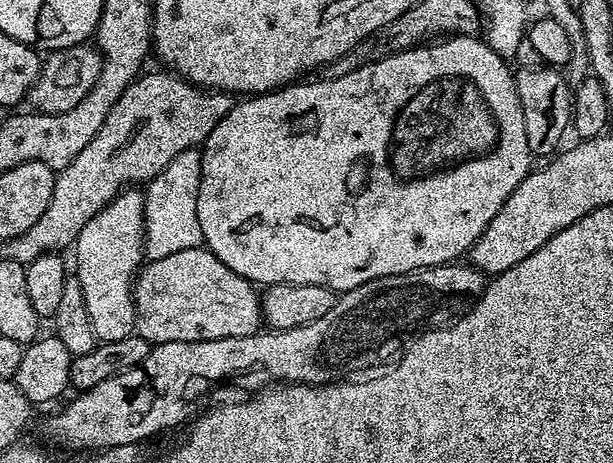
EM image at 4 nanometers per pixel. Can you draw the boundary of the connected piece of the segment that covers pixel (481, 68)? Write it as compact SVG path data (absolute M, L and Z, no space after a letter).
M452 35L447 39L437 40L435 43L425 43L410 49L403 49L401 53L395 53L386 59L375 61L373 65L358 67L358 71L350 71L350 75L342 75L342 79L319 79L320 81L312 81L309 85L293 83L284 86L283 89L275 89L272 93L249 96L247 99L241 100L244 101L241 105L240 102L233 104L232 110L224 116L222 123L218 123L218 127L214 127L214 131L210 131L210 135L205 139L200 149L202 171L198 183L198 227L202 227L203 244L218 259L222 259L222 263L226 263L226 267L230 267L230 271L242 275L257 287L267 287L269 285L325 285L327 289L333 291L347 291L358 287L362 283L370 283L379 277L402 275L415 269L425 269L435 265L447 265L463 258L471 249L473 243L480 238L482 231L490 223L490 219L494 219L494 215L498 215L502 203L506 203L506 199L510 199L514 187L518 187L518 183L522 183L522 179L528 176L530 166L533 164L531 161L534 161L534 155L526 143L526 127L522 119L520 100L516 94L516 78L513 70L508 70L508 65L509 62L497 55L490 48L487 41L479 36L457 37Z

